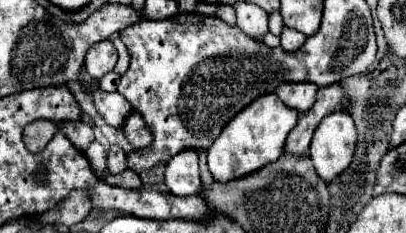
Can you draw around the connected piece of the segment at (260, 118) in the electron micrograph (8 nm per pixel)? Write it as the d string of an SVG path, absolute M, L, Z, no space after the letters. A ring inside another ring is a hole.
M277 93L263 95L255 99L255 103L249 103L243 111L239 111L239 115L235 115L235 119L227 123L219 139L215 139L215 143L207 149L207 165L213 173L213 179L225 183L279 159L283 153L285 139L289 131L297 125L297 119L299 113L291 111L291 107L283 107L283 103L279 103Z

